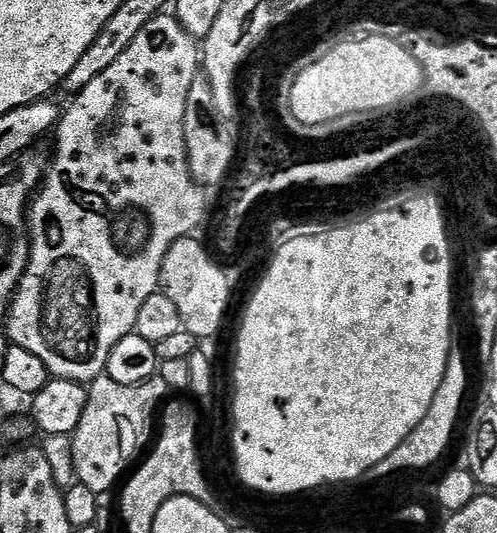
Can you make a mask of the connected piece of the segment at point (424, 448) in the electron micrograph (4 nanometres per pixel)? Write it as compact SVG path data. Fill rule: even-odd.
M453 345L446 361L446 377L442 377L442 385L438 385L438 393L434 393L434 401L430 401L430 409L426 409L426 417L418 421L416 428L378 465L374 465L373 474L383 475L386 471L391 471L393 467L419 466L424 463L431 463L437 456L442 459L447 456L448 446L452 443L452 434L456 431L456 426L460 423L460 410L464 407L464 398L468 395L468 367L464 364L464 355L460 352L460 347Z

